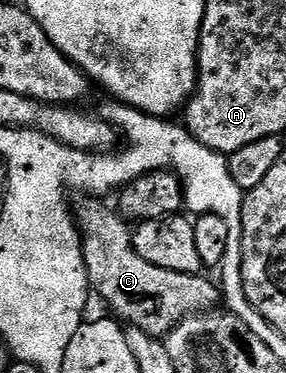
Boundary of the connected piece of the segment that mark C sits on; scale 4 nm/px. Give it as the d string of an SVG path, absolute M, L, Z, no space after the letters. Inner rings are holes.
M96 197L85 198L85 203L75 208L74 215L80 228L80 239L84 250L84 264L88 274L91 290L104 298L111 314L117 320L123 321L128 327L142 329L142 333L153 337L167 337L177 325L190 315L207 312L215 308L216 287L203 274L187 275L174 273L170 269L162 269L158 265L150 265L146 257L142 257L132 248L132 231L129 224L115 210L112 211Z

